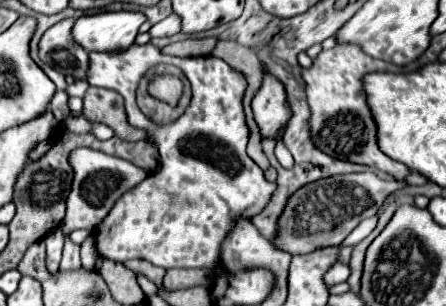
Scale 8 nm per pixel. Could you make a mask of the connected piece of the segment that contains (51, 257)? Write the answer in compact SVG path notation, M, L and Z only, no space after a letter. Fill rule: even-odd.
M60 228L52 230L44 238L44 242L46 242L46 268L50 274L56 274L60 266L60 256L62 256L62 244L64 244Z

